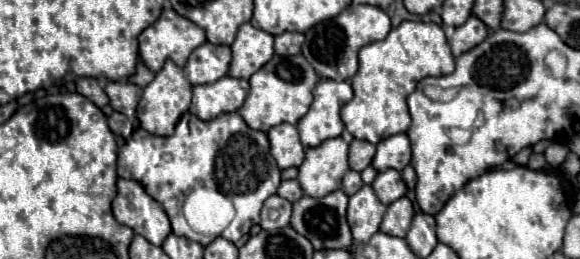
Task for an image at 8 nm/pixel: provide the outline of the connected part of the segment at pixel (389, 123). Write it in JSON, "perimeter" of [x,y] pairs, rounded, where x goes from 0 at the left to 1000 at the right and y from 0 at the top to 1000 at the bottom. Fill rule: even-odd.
{"perimeter":[[[695,81],[688,104],[674,112],[660,158],[636,166],[619,197],[619,274],[605,305],[612,375],[588,421],[595,498],[612,537],[626,537],[643,560],[674,521],[698,514],[709,475],[702,367],[726,305],[760,297],[781,274],[784,220],[778,212],[764,112],[750,89]]]}

